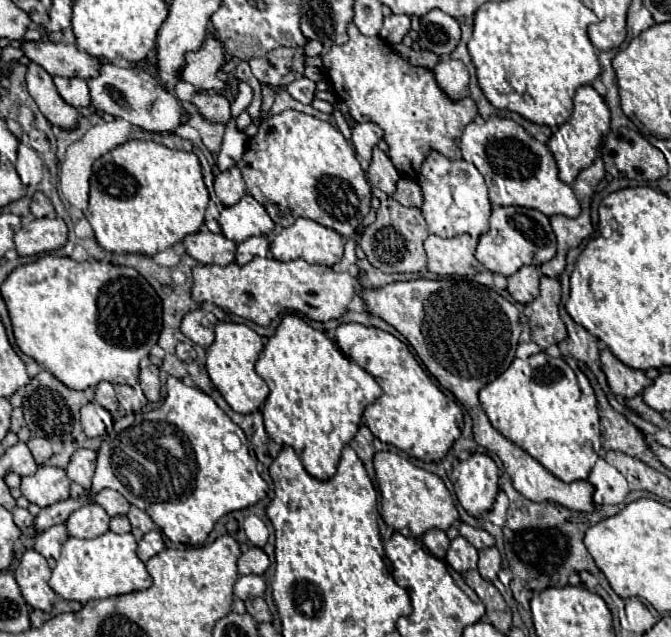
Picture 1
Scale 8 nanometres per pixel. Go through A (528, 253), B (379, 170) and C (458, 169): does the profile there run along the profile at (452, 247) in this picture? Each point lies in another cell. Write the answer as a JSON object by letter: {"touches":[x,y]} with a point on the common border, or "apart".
{"A":{"touches":[476,257]},"B":"apart","C":{"touches":[454,235]}}

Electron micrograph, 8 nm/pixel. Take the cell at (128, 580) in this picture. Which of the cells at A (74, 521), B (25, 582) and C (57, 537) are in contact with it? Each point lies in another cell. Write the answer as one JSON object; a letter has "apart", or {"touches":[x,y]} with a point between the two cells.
{"A":{"touches":[91,537]},"B":{"touches":[50,586]},"C":{"touches":[61,547]}}

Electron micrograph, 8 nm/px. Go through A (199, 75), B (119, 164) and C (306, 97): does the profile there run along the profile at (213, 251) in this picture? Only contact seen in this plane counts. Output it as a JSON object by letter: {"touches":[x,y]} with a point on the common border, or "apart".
{"A":"apart","B":{"touches":[188,234]},"C":"apart"}

